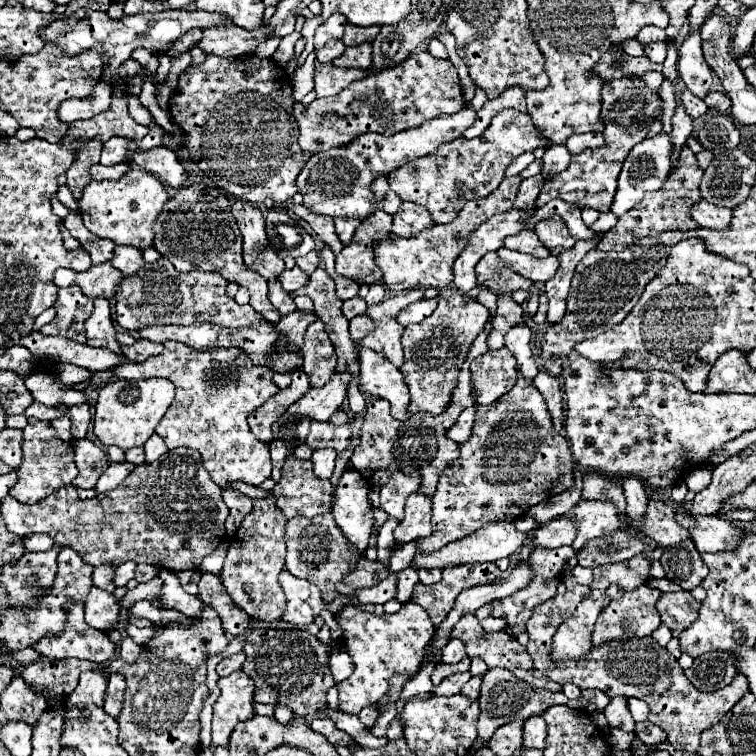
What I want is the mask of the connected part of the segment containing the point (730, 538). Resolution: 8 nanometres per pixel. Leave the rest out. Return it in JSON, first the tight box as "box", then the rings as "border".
{"box":[675,504,743,554],"border":[[[683,504],[675,508],[675,520],[679,522],[679,526],[689,530],[691,540],[695,542],[701,554],[735,550],[741,540],[741,532],[743,532],[739,526],[733,526],[729,520],[721,516],[693,518],[689,514],[689,508],[685,508]]]}

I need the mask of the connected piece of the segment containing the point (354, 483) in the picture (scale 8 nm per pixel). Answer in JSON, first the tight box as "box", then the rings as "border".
{"box":[333,470,373,556],"border":[[[347,470],[335,490],[333,518],[349,544],[363,556],[373,530],[373,510],[367,502],[367,484],[357,470]]]}

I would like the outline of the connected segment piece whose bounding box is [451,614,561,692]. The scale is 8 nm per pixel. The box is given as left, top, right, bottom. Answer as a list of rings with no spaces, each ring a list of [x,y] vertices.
[[[463,614],[461,620],[457,622],[457,626],[453,626],[451,638],[461,638],[461,640],[465,642],[465,646],[467,646],[467,656],[469,656],[469,658],[475,658],[475,656],[483,658],[489,668],[507,668],[507,670],[511,670],[517,678],[521,678],[523,682],[529,682],[529,684],[533,684],[533,686],[539,686],[539,688],[545,688],[545,690],[551,690],[551,692],[561,692],[561,684],[545,678],[539,670],[533,668],[533,662],[531,662],[525,646],[521,646],[521,644],[517,642],[517,638],[509,636],[507,632],[495,632],[495,634],[481,632],[481,624],[477,622],[475,614]]]

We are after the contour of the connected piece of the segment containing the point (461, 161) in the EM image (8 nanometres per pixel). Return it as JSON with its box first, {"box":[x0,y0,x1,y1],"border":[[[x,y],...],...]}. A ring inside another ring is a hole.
{"box":[389,110,547,224],"border":[[[501,110],[479,138],[455,138],[453,142],[441,144],[433,154],[393,170],[393,174],[389,174],[389,186],[403,202],[425,206],[435,224],[447,224],[461,212],[465,202],[491,194],[501,184],[507,166],[519,154],[545,146],[547,140],[537,136],[529,114],[519,110]]]}

